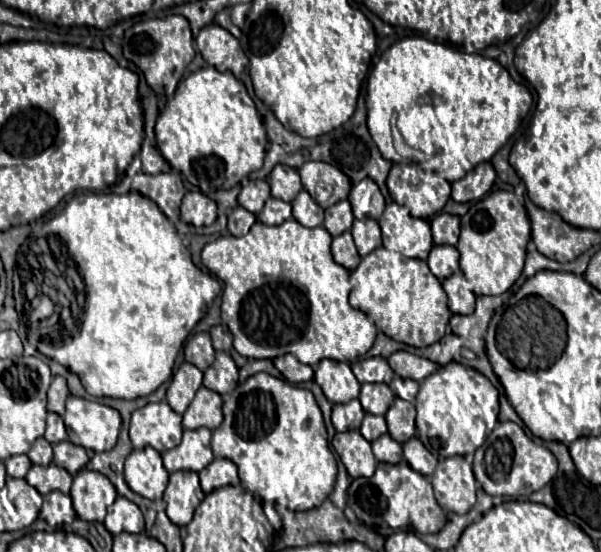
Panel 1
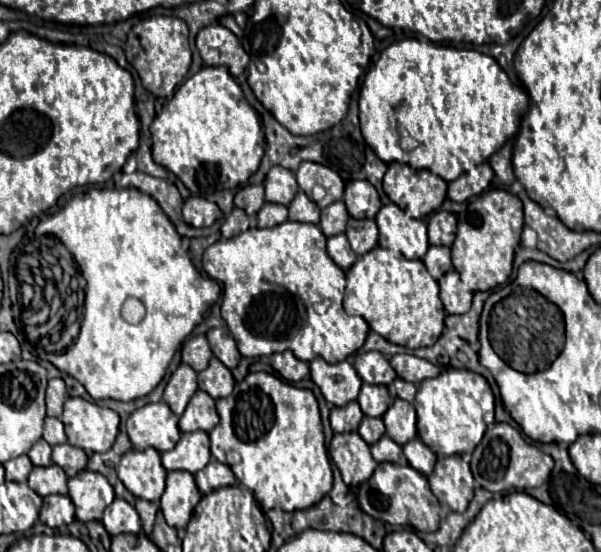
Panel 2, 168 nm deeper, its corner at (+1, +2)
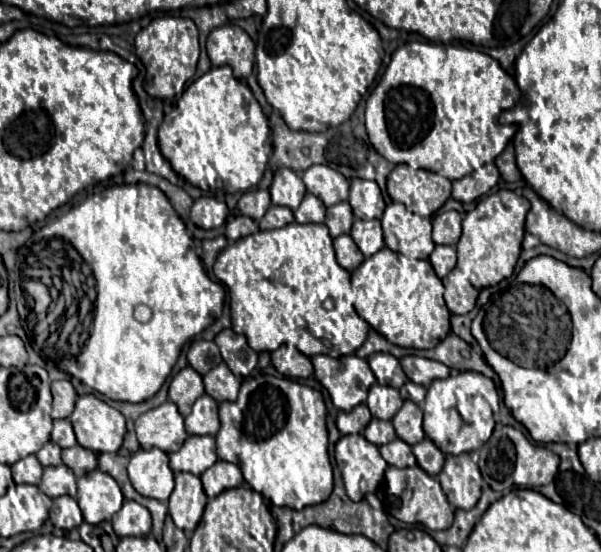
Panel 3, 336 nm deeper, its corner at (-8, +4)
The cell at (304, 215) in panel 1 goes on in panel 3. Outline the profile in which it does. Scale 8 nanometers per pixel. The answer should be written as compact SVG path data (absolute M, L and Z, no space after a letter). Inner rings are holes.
M307 194L301 206L295 210L295 222L307 224L307 222L323 222L323 220L325 220L325 204L317 196Z

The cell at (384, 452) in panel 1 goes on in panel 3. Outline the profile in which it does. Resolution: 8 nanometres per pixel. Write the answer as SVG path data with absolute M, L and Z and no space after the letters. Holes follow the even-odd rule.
M399 438L389 442L389 444L385 444L385 446L381 446L379 452L385 458L385 462L389 466L395 466L395 468L407 468L409 462L411 462L411 446L405 444Z

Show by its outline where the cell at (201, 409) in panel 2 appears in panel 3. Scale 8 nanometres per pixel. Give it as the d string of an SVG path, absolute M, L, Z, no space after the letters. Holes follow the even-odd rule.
M203 394L195 404L193 412L185 418L185 430L195 436L215 436L219 432L217 402Z

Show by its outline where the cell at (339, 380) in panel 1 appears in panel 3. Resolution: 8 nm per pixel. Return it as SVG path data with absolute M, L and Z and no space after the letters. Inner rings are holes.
M317 354L311 362L315 368L315 378L329 392L335 408L347 412L367 400L368 390L371 384L375 384L375 374L365 358L355 354L339 358Z

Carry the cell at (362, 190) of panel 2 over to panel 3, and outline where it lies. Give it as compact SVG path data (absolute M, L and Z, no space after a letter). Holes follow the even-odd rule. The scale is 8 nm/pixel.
M361 178L351 180L349 204L353 208L355 218L365 218L365 220L381 218L385 210L385 202L379 186L371 180L361 180Z

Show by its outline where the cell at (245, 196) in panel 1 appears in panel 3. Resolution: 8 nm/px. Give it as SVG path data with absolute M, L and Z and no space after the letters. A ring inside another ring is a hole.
M257 188L245 192L245 194L239 198L239 202L237 202L237 210L239 210L243 216L255 218L255 220L261 220L269 206L271 206L269 190L257 190Z

